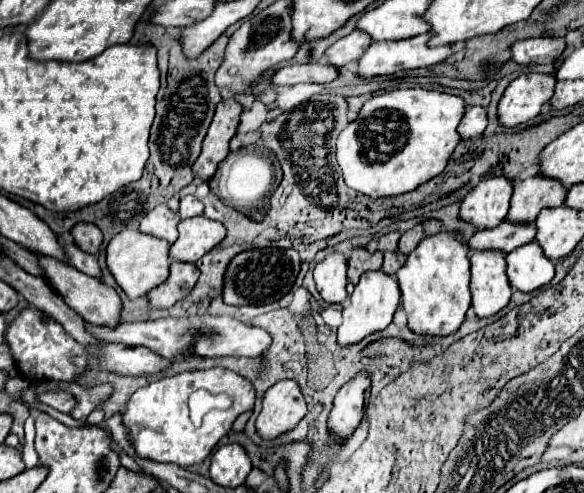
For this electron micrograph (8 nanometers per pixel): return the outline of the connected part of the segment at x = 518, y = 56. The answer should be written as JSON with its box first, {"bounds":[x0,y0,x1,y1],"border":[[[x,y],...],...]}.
{"bounds":[511,38,565,66],"border":[[[527,38],[517,40],[511,46],[511,58],[517,64],[531,66],[531,64],[549,64],[561,56],[565,48],[563,38]]]}

